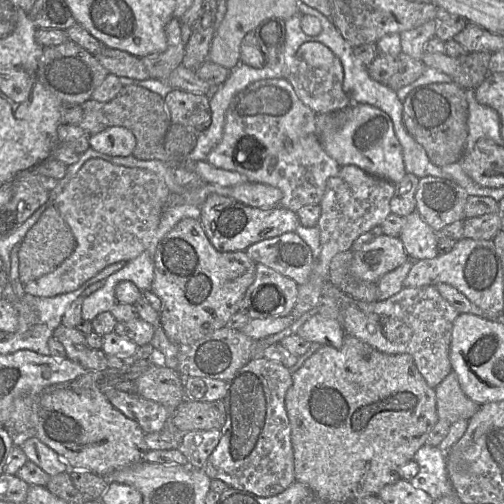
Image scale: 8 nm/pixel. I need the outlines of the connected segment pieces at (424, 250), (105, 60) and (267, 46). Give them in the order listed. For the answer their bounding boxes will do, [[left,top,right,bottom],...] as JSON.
[[399,211,438,260],[94,47,149,80],[254,18,285,64]]

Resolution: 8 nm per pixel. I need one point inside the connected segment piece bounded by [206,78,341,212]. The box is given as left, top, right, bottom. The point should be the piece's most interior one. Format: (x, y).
(269, 136)

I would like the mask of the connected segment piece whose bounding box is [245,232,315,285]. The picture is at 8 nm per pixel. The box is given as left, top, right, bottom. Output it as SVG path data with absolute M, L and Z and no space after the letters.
M288 232L274 238L262 240L251 245L245 251L256 264L264 264L293 279L298 285L309 281L315 263L309 245L296 232Z

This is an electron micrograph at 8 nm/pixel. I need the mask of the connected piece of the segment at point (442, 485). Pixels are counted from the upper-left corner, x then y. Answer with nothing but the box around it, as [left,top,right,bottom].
[409,444,454,501]

